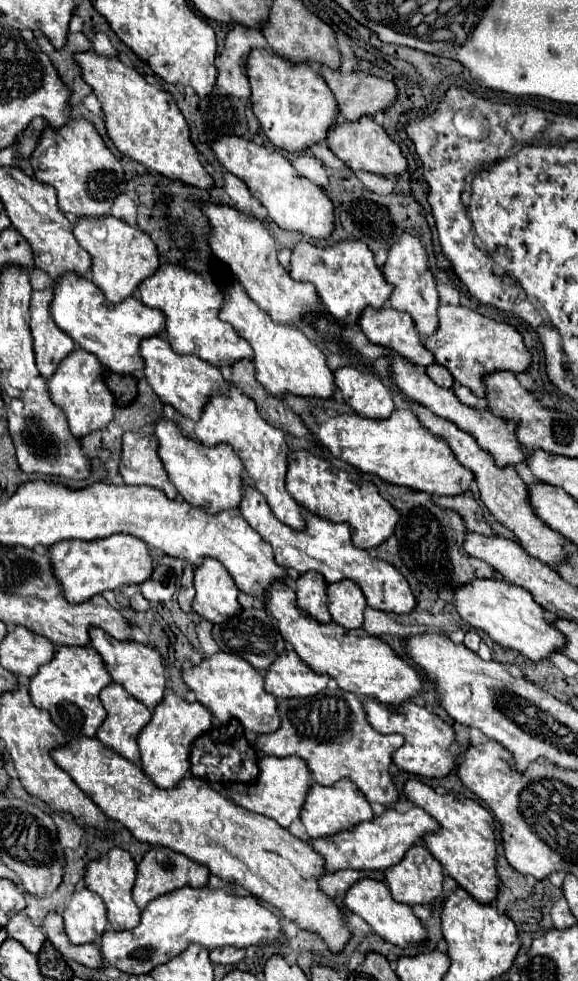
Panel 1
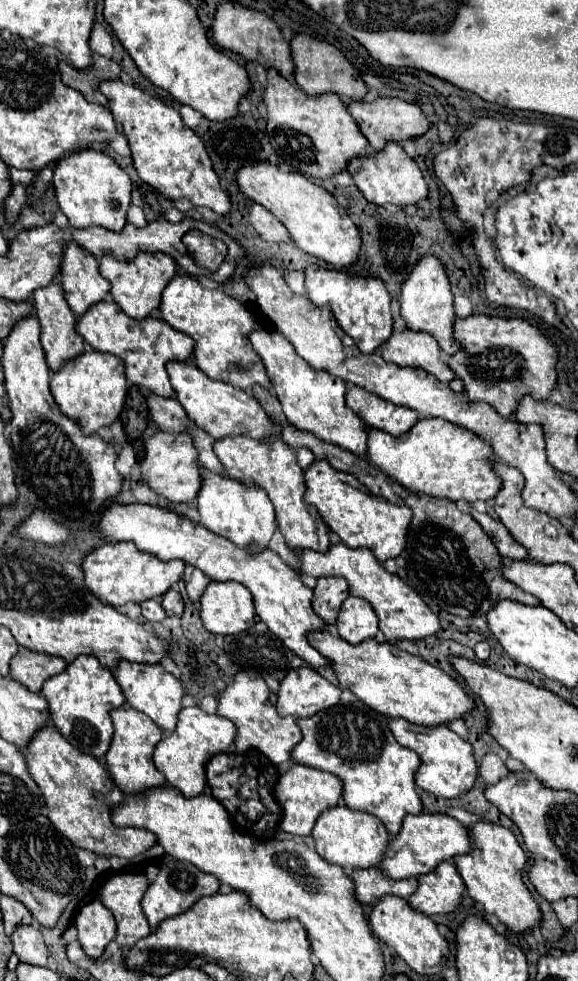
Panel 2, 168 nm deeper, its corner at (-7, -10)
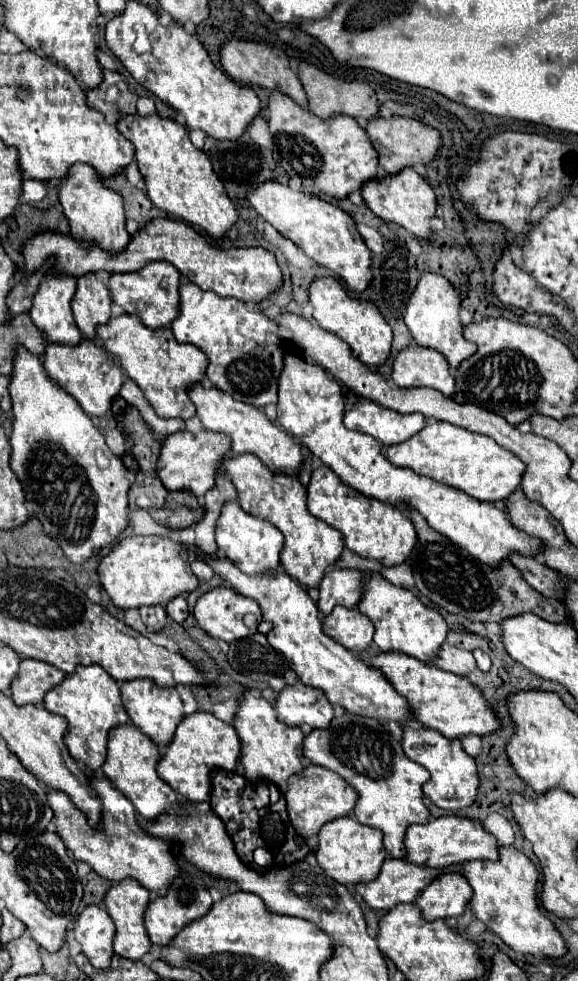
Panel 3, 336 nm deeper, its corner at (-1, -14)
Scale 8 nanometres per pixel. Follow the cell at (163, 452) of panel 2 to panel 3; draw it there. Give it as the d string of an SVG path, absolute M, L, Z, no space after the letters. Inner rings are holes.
M177 431L173 435L169 435L167 439L161 441L161 455L157 461L157 475L163 481L163 485L169 491L179 491L179 489L187 489L193 491L193 495L201 497L205 495L209 489L215 487L215 479L217 475L225 475L223 469L223 459L225 455L231 453L231 439L223 433L215 433L215 431L199 431L199 433L189 433L189 431Z

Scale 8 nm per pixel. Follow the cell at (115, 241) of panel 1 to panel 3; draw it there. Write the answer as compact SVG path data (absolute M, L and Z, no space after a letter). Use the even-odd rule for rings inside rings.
M153 261L135 273L113 273L109 279L109 291L117 305L127 313L139 315L147 327L169 327L179 315L179 277L177 267L165 261Z

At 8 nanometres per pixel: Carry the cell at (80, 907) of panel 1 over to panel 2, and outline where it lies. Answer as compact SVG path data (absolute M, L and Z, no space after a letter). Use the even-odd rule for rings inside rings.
M101 901L87 903L75 917L77 937L89 957L99 957L109 941L115 937L115 917Z

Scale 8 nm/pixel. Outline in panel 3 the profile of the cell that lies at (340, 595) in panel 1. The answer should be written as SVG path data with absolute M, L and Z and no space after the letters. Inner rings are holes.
M335 607L335 611L323 619L323 633L353 653L363 653L373 643L375 629L359 609Z

